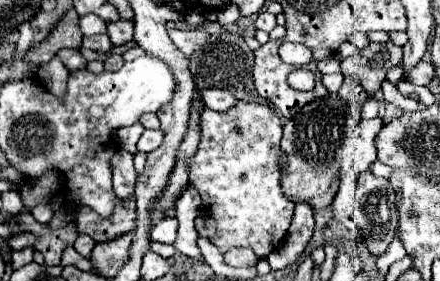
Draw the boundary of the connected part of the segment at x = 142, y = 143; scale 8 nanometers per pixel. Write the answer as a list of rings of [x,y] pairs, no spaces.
[[[145,130],[143,136],[137,142],[137,150],[153,152],[161,146],[161,142],[163,142],[163,132],[161,130]]]

